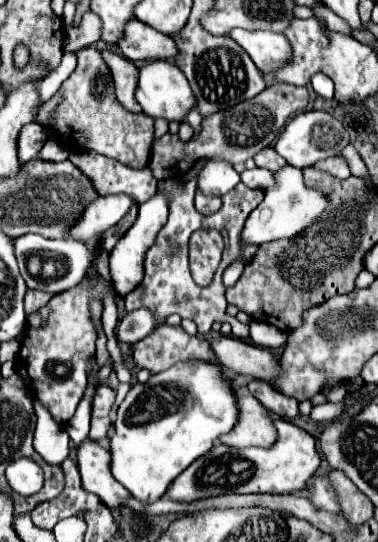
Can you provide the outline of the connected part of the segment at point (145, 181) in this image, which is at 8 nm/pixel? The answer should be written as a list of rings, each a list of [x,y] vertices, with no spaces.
[[[92,151],[72,153],[70,159],[94,181],[98,195],[126,193],[138,203],[144,203],[158,189],[158,181],[154,179],[148,167],[128,169],[128,167],[122,167],[120,161],[92,153]]]

